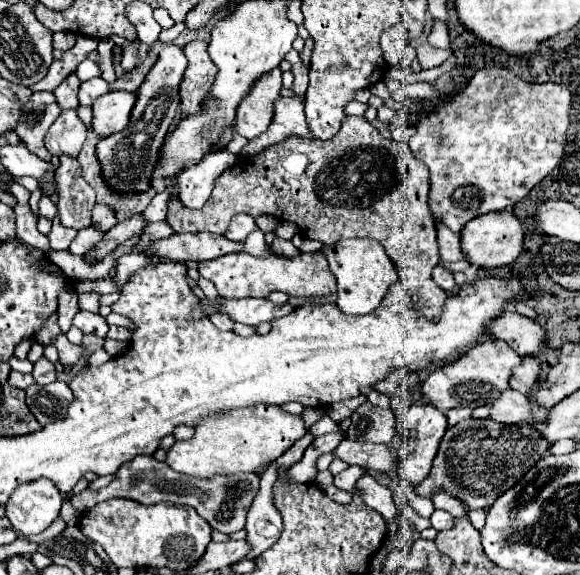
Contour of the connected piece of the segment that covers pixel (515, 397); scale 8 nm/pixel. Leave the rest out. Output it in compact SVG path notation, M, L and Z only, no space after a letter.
M506 389L502 397L494 399L490 405L488 419L502 425L516 425L530 419L530 399L514 389Z

